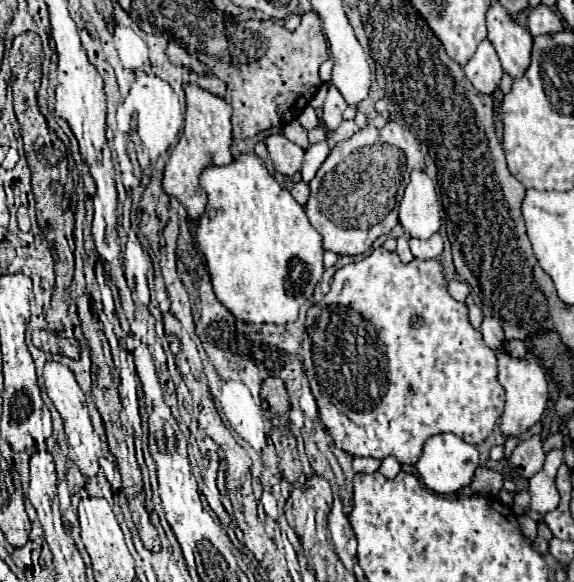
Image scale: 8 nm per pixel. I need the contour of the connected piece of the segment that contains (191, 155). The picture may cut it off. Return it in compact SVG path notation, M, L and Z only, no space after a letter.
M195 82L185 84L187 96L187 112L185 112L185 126L179 138L179 144L173 148L163 176L163 192L175 196L187 210L187 218L199 222L205 212L205 192L199 186L199 176L209 166L227 166L231 164L231 112L233 108L219 96L199 88Z

